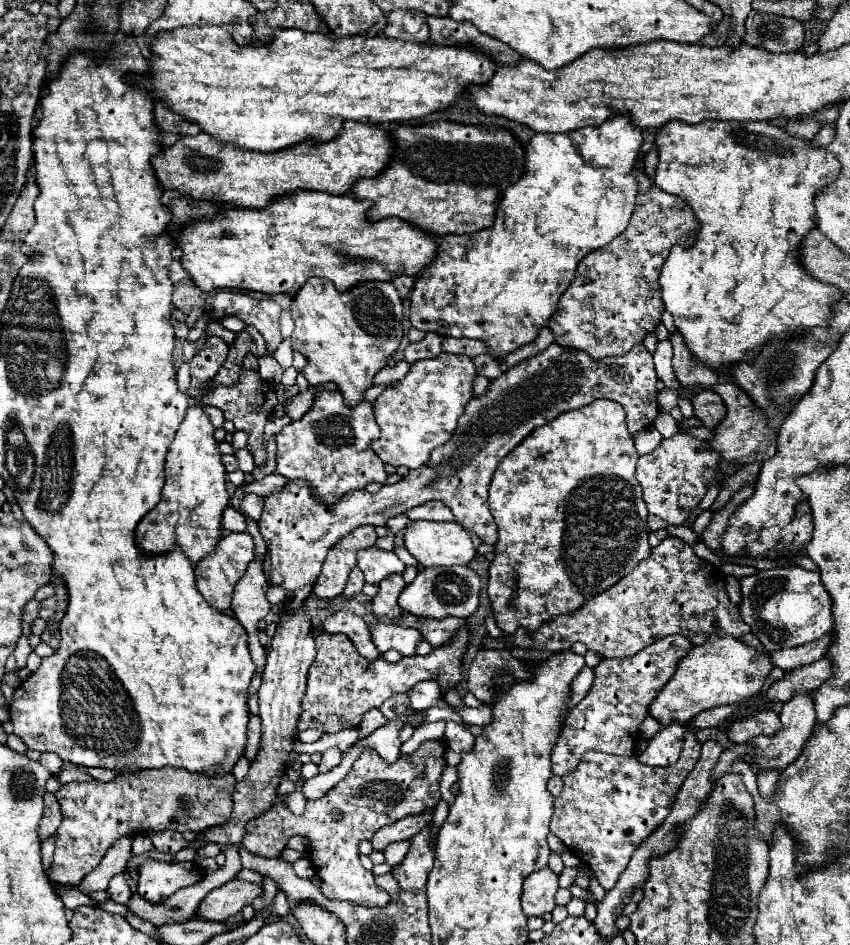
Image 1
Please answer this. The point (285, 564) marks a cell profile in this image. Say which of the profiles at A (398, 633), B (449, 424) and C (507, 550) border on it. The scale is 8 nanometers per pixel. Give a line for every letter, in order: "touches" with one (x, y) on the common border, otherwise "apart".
A: apart
B: touches (448, 438)
C: touches (542, 426)

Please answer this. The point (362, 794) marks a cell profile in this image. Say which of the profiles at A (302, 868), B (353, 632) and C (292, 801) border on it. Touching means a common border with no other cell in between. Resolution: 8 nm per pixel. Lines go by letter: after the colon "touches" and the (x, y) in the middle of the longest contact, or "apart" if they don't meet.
A: touches (312, 863)
B: apart
C: touches (292, 812)

